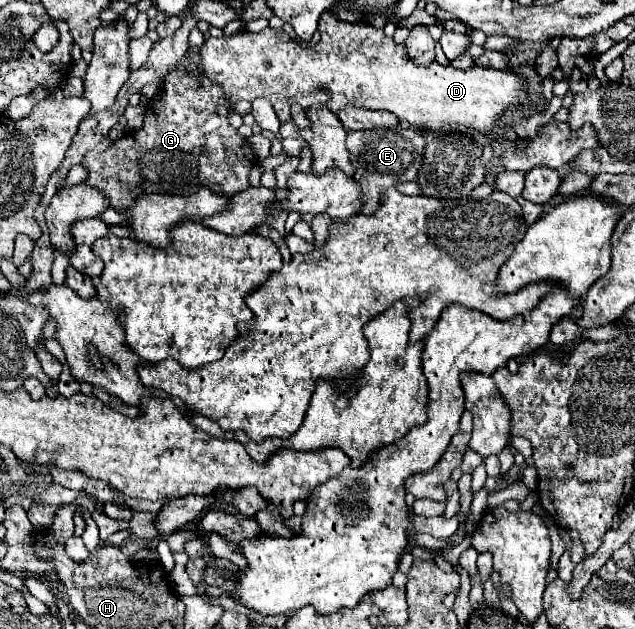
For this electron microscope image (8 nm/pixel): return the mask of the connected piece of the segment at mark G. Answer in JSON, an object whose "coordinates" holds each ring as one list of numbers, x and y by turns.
{"coordinates":[[185,57,173,69,173,73,167,75,167,79,161,85,161,93,147,105,149,109,145,111,145,123,137,133,131,131,127,137,113,141,109,149,103,153,87,153,85,161,81,163,89,171,83,183,107,195,115,211,127,209,129,205,133,205,133,201,137,201,137,197,145,193,189,195,195,193,195,189,201,185,207,185,215,193,225,193,225,195,235,195,239,191,249,189,249,171,255,163,253,149,249,141,239,137,237,129,229,125,227,121,229,103,225,101,221,87,213,85,207,77,203,77,201,83,195,85,195,79,187,75,187,63,189,57]]}

